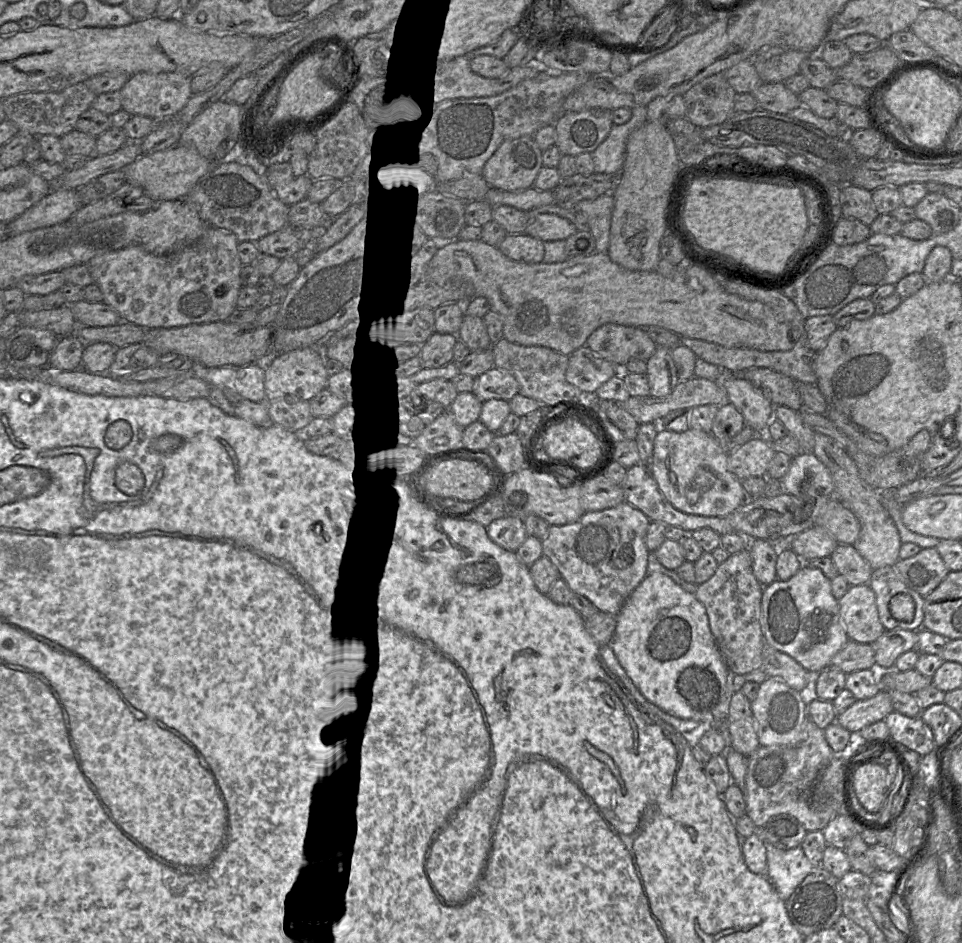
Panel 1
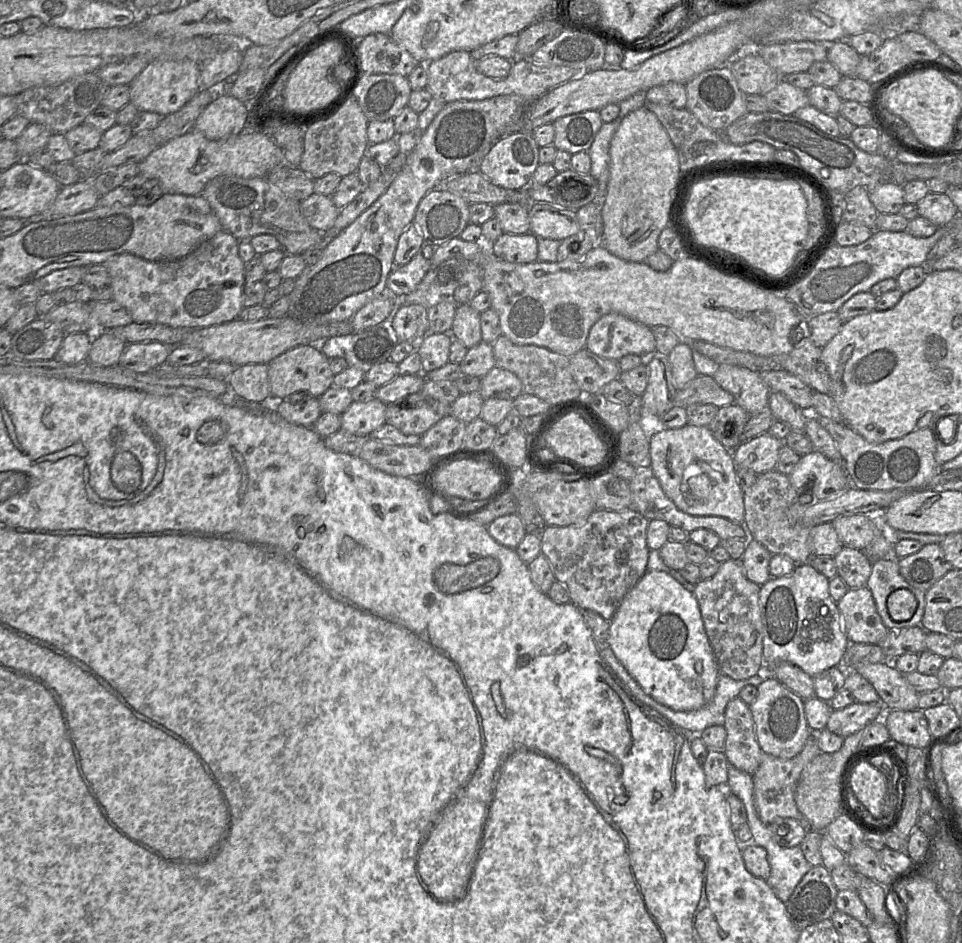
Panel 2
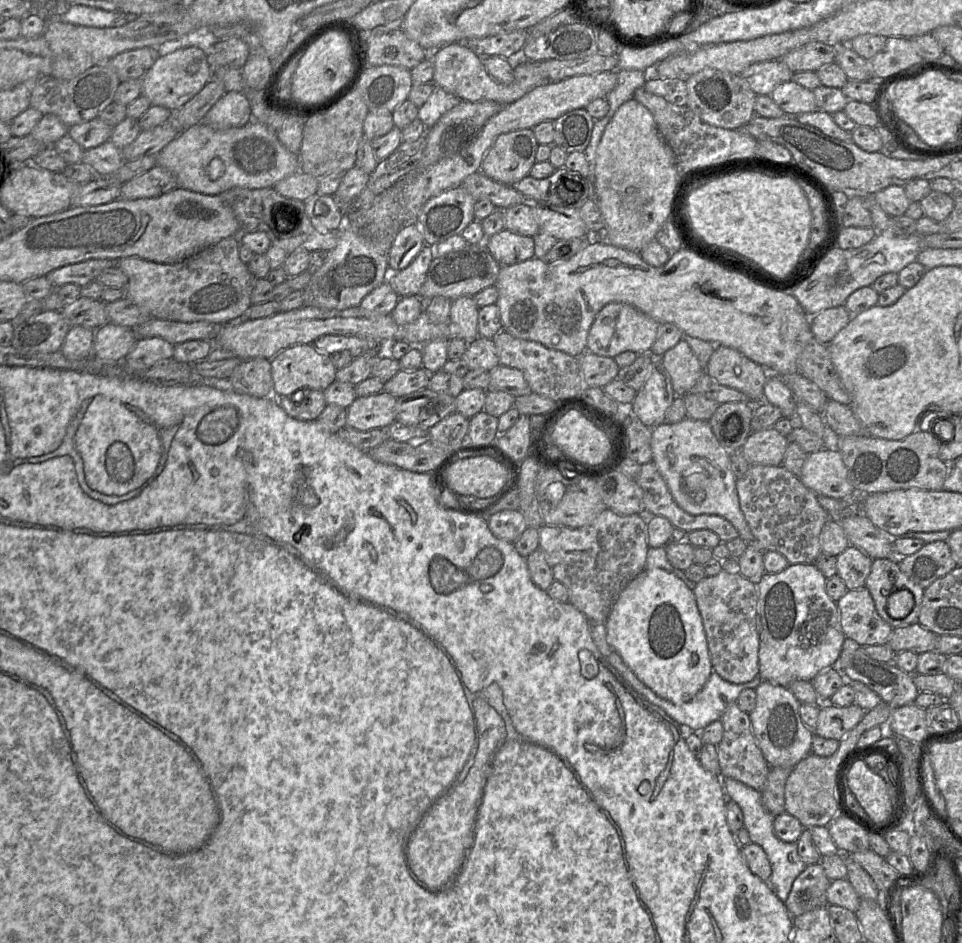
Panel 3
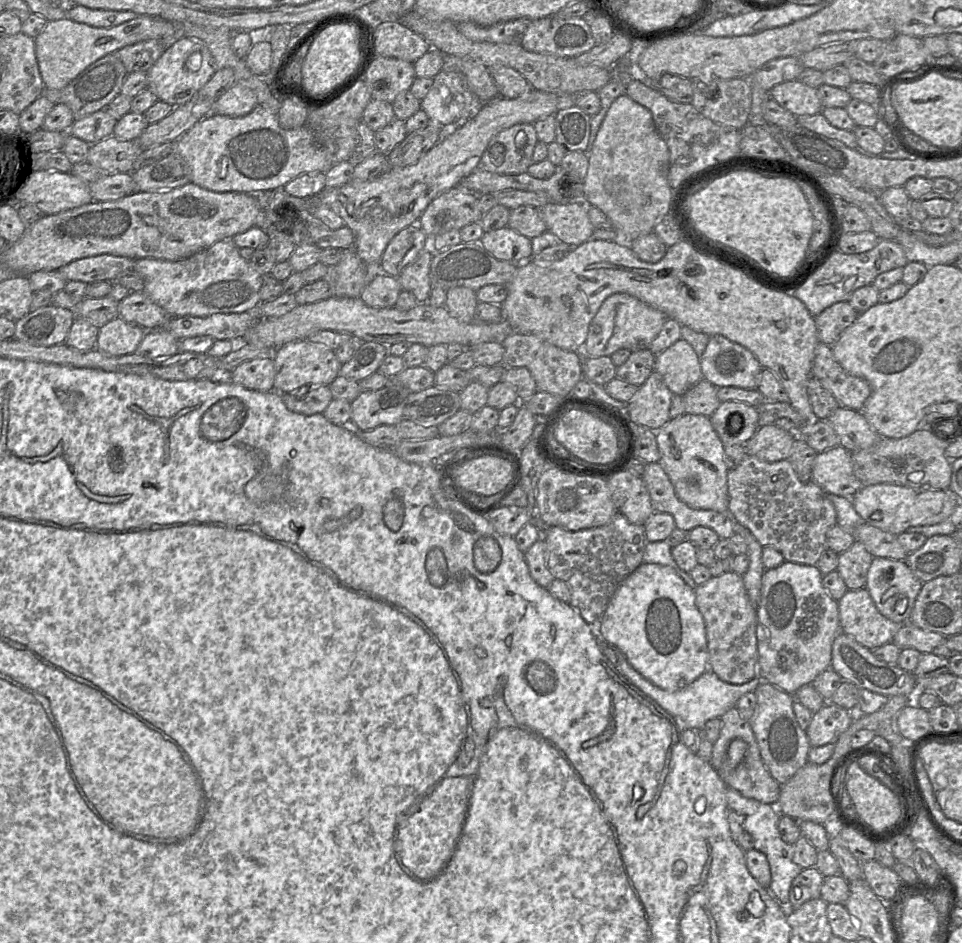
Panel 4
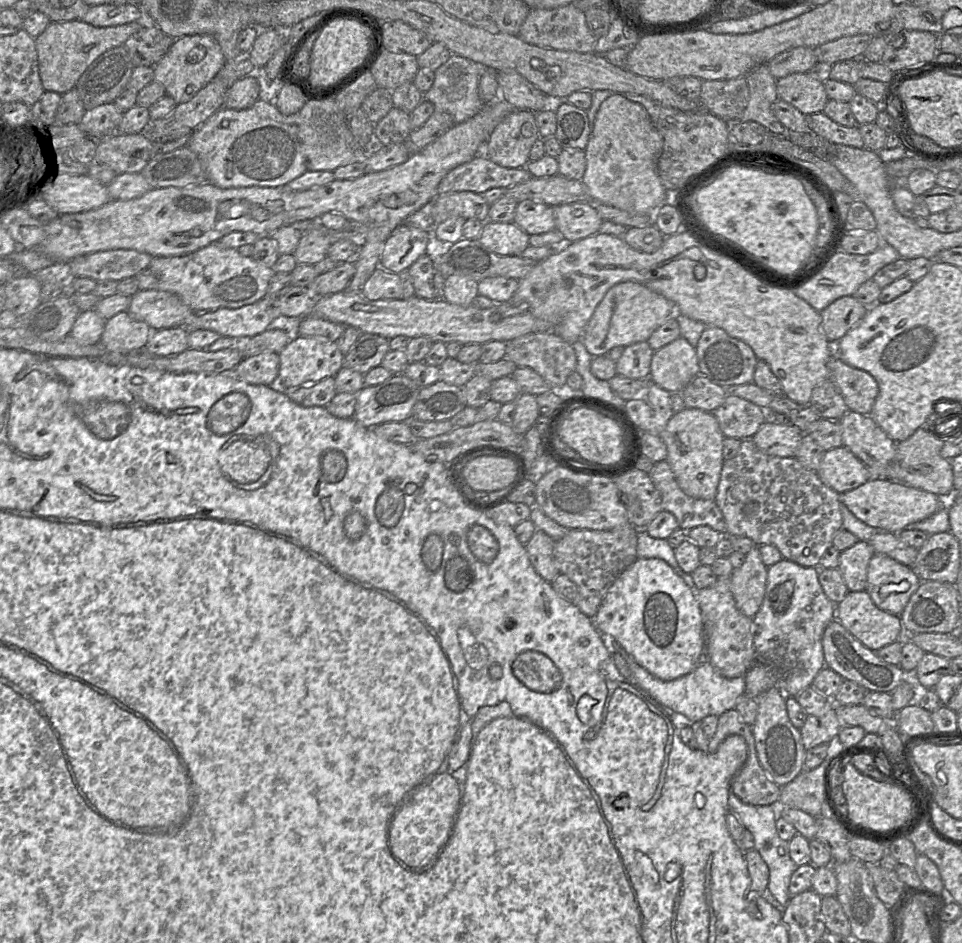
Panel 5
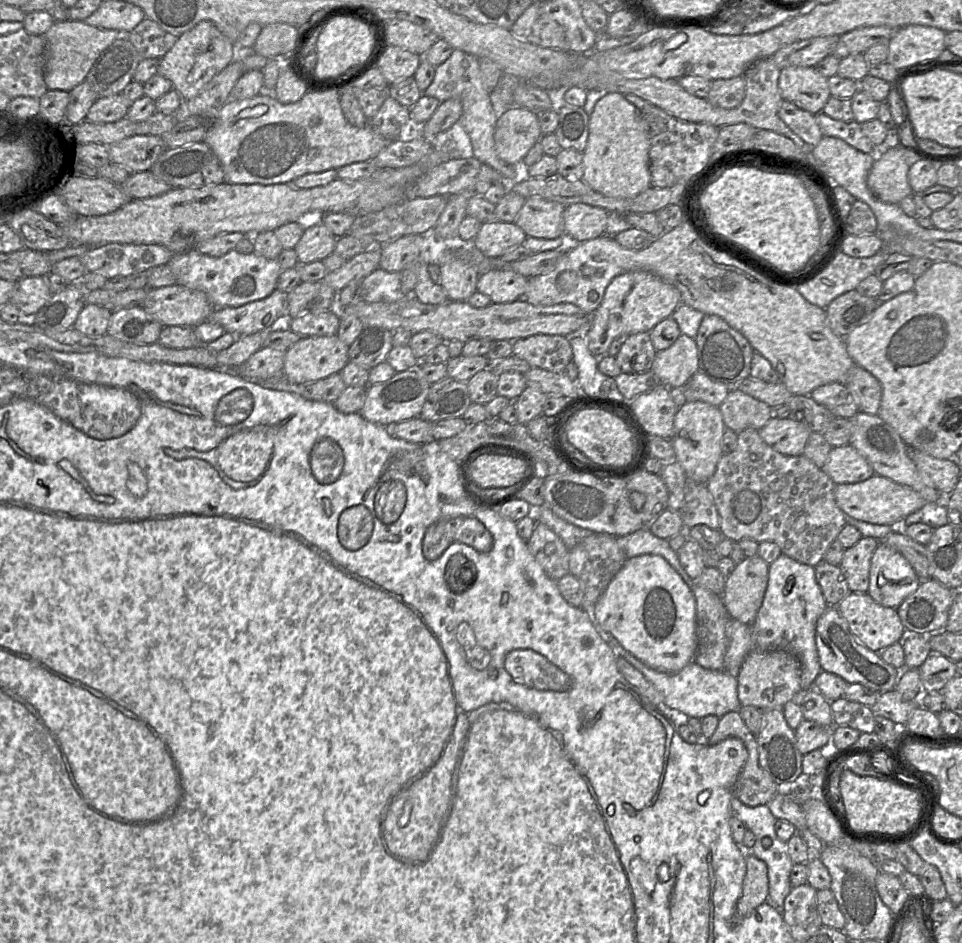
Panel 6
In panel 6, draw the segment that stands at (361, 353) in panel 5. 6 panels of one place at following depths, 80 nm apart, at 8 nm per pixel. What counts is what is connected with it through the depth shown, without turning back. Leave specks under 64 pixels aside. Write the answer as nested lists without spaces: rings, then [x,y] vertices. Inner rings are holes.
[[[365,327],[349,347],[348,362],[370,370],[386,361],[393,347],[392,331]]]

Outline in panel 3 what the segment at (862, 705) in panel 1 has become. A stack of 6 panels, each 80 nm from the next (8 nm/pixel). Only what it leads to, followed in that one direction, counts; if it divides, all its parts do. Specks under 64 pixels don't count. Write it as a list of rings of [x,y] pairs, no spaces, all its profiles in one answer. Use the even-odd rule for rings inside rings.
[[[829,702],[823,703],[813,733],[823,738],[840,741],[861,721],[865,713],[866,711],[856,704],[838,707]]]

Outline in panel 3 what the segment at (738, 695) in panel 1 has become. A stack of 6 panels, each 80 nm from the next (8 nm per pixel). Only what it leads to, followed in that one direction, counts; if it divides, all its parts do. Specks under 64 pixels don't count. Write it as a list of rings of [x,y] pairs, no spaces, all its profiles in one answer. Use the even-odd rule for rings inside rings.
[[[735,702],[725,710],[720,720],[723,724],[723,737],[716,747],[721,777],[738,780],[761,792],[771,767],[752,734],[749,713],[742,711]]]

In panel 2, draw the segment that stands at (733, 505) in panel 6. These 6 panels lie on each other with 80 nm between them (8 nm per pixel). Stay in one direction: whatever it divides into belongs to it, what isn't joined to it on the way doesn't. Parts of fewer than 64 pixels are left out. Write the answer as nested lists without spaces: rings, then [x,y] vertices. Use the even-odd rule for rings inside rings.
[[[771,470],[757,476],[755,483],[743,491],[745,528],[751,538],[760,542],[772,555],[781,554],[791,558],[796,564],[803,564],[813,557],[811,528],[792,523],[786,509],[799,501],[799,495],[790,483],[789,476]]]

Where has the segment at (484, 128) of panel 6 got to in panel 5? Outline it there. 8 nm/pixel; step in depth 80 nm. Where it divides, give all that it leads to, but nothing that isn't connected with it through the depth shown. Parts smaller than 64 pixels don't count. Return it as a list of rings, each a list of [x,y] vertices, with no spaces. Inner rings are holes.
[[[452,54],[443,65],[434,71],[433,85],[423,94],[423,100],[431,102],[436,111],[451,115],[454,124],[470,119],[485,106],[478,93],[479,75],[482,69],[475,62]]]

